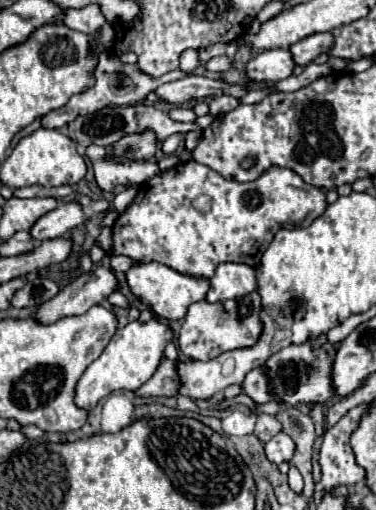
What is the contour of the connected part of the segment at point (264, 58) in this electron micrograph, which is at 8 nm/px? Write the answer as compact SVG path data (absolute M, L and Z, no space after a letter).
M269 49L259 53L247 63L247 77L257 83L275 83L289 77L295 69L295 61L289 49Z

